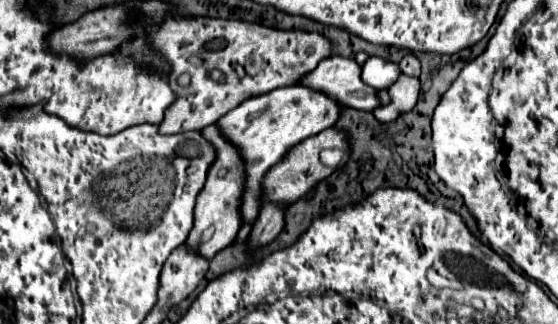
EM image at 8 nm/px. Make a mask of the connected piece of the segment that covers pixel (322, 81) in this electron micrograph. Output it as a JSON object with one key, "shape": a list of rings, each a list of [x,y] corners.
{"shape":[[[332,56],[322,60],[310,74],[300,80],[300,84],[328,94],[342,106],[372,112],[380,106],[378,90],[368,86],[360,74],[362,66],[358,66],[354,58]]]}

